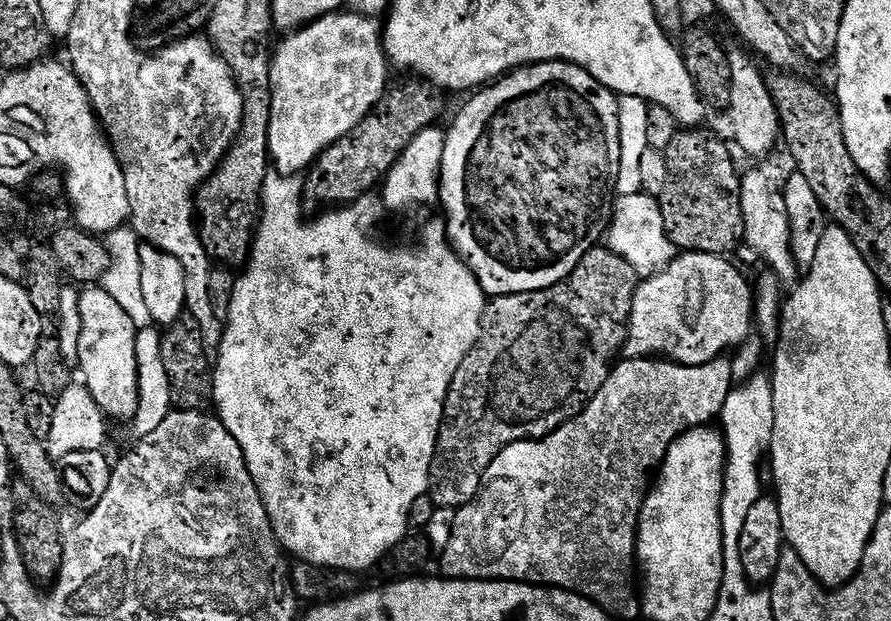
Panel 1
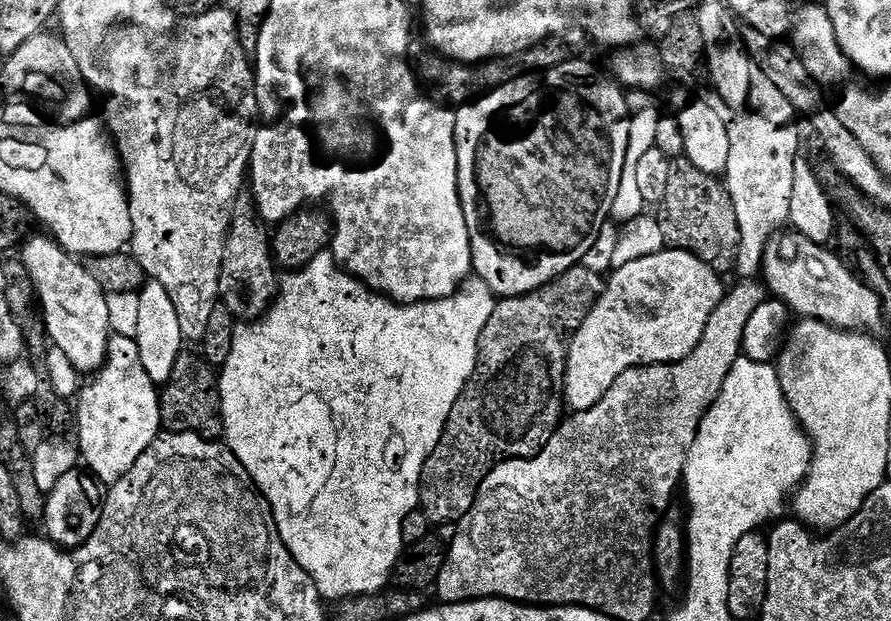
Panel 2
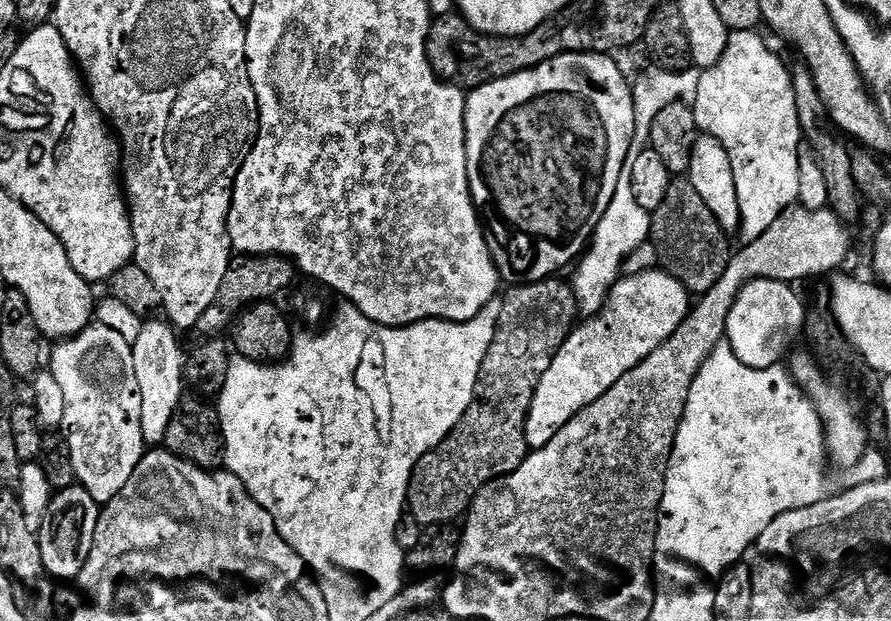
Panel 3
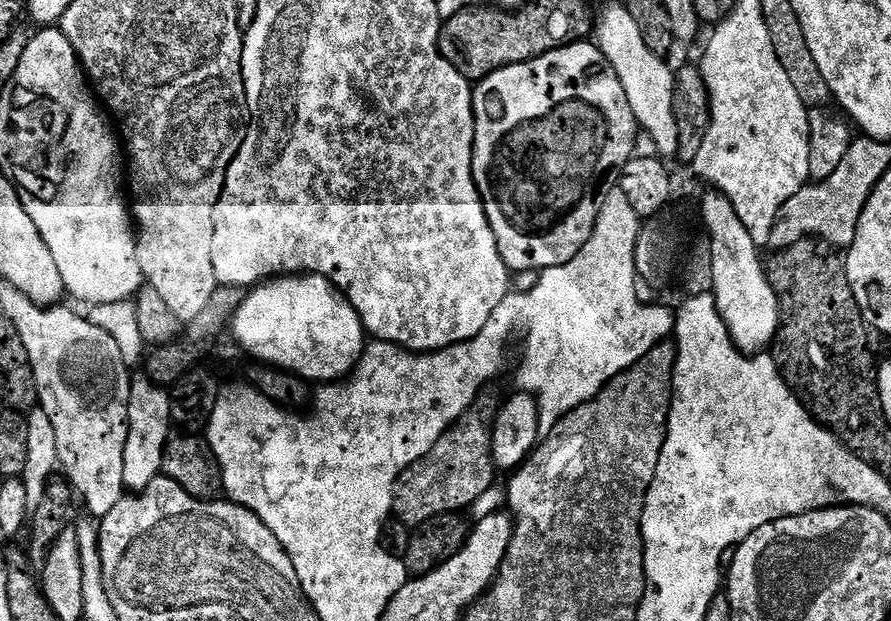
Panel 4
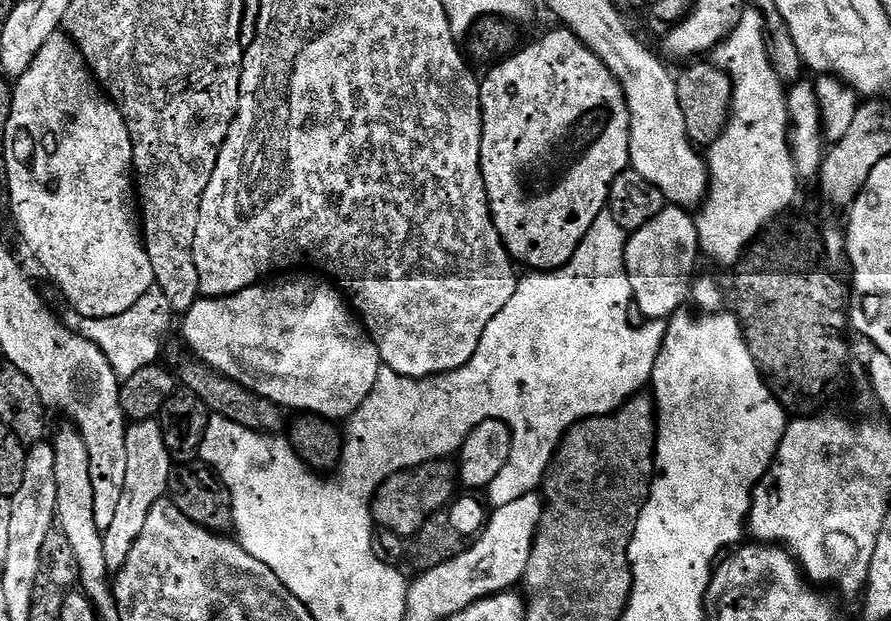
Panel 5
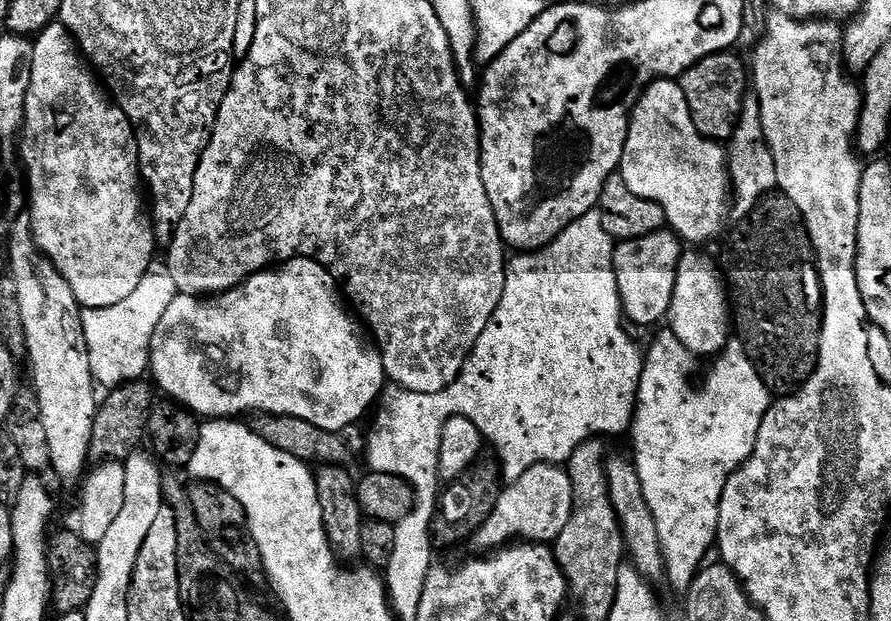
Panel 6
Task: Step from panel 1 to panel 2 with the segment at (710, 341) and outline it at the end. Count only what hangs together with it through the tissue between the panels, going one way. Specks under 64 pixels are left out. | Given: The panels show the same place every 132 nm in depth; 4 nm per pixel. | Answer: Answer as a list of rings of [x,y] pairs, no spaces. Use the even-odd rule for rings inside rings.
[[[674,247],[615,269],[569,343],[563,403],[572,412],[585,412],[626,370],[642,364],[673,364],[689,356],[726,291],[716,272],[693,252]]]

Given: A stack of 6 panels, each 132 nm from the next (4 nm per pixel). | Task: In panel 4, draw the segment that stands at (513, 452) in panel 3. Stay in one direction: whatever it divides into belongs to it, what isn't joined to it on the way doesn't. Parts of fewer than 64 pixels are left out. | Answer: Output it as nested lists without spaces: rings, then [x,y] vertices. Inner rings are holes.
[[[465,414],[460,417],[460,428],[440,444],[424,460],[424,464],[412,464],[412,472],[406,470],[396,483],[396,497],[392,510],[397,521],[409,526],[419,526],[436,516],[460,514],[463,508],[480,500],[492,488],[498,469],[492,457],[492,430],[489,421],[480,416]]]

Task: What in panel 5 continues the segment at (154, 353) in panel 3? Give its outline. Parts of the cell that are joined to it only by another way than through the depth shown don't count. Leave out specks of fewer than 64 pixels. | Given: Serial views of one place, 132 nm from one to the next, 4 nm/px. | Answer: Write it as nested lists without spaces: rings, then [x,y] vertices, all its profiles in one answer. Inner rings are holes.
[[[159,419],[129,423],[126,434],[126,490],[122,490],[118,511],[114,513],[110,526],[103,529],[108,569],[119,570],[126,562],[138,534],[142,534],[142,526],[146,526],[146,517],[150,515],[154,502],[165,499],[173,467],[174,458],[168,453]]]

